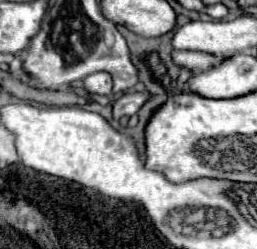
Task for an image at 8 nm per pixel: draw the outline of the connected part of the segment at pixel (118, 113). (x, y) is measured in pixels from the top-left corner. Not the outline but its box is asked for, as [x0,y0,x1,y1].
[111,93,147,119]

